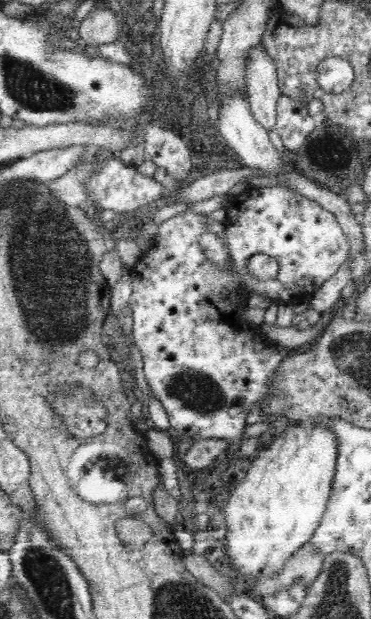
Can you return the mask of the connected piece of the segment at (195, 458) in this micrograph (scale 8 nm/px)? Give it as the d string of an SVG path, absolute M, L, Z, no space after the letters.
M222 438L194 441L184 455L184 465L197 472L212 464L216 465L219 462L219 457L225 453L228 443L228 440Z

